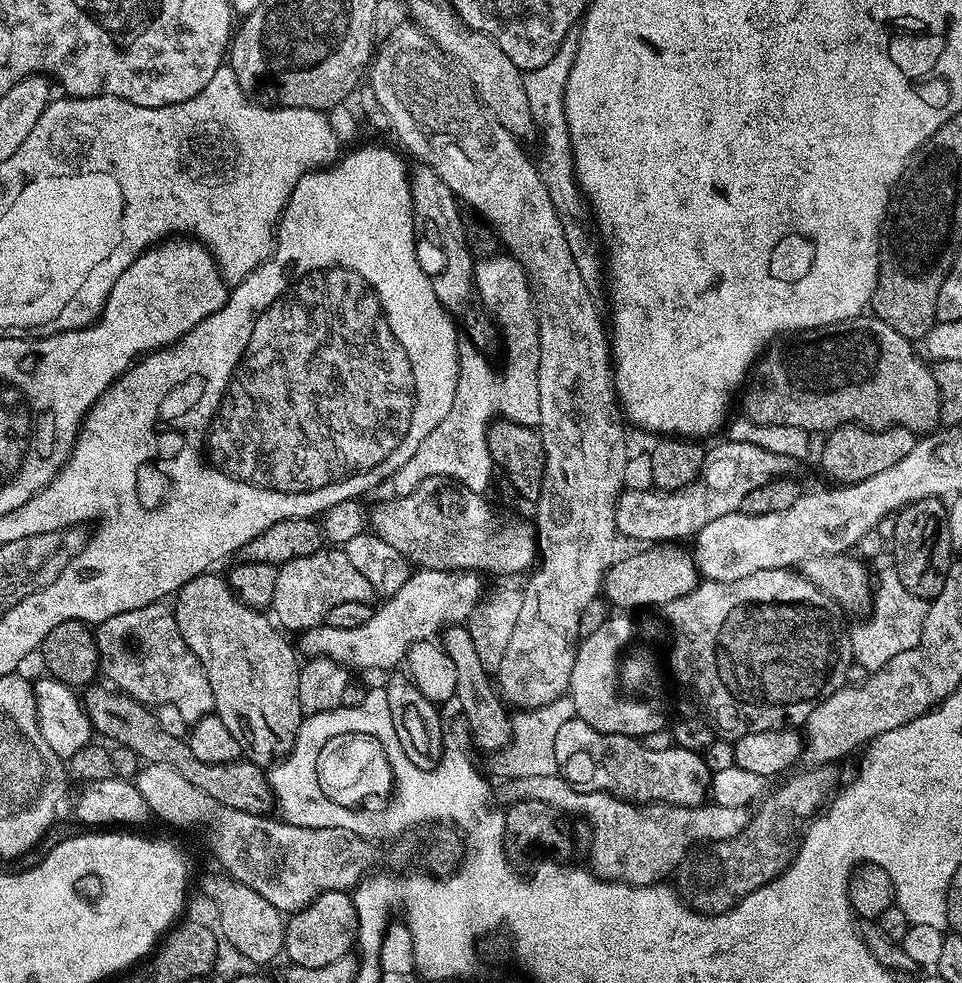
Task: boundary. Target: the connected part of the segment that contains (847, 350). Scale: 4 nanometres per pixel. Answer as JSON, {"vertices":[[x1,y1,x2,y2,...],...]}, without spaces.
{"vertices":[[861,314,852,320,843,320,840,324,826,324,823,328,803,328,801,332,781,334,760,353,753,363,750,373,750,383,743,389,744,412,743,415,755,424,781,424,782,426,794,426,806,430,810,434,827,434,834,428,840,428,844,424,858,424,869,430,883,430,885,428,908,428,917,434,927,434,941,423,940,419,940,391,936,385,936,378,931,367,927,368,916,357,913,341,907,340,894,326,882,322,874,314]]}

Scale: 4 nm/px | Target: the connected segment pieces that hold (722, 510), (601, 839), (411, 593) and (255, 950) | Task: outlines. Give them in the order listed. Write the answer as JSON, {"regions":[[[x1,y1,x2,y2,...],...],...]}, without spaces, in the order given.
{"regions":[[[729,439,723,443,705,451,704,465,698,478,678,490,643,492,640,488,629,487,621,492,616,500,617,533,621,537,629,536,632,540,650,540,646,542,695,537,702,526,710,526,714,518,723,518,725,514,740,511,742,498,746,498,750,490,758,490,758,486,766,486,766,482,774,478,787,477,798,468,797,461,791,460,789,456,774,454,762,446]],[[559,774,522,778,516,780,514,786,516,786,516,794,514,794,516,800,531,798,538,802,546,802,553,804,560,812,575,814,577,817,587,820,588,825,592,828,592,839,590,841,591,871,604,880,612,880,615,884,646,886,647,884,659,884,667,881,669,879,667,876,672,871,675,873,689,859,693,849,705,842,734,838,748,825,750,815,748,808,718,806,711,802,705,802,694,808,687,808,681,804,662,804,659,802,637,804,630,800,620,800,618,797,605,792,579,792]],[[420,568,419,570,413,571,411,575,409,575,408,581,402,585,402,590,398,590,398,594,387,597,387,599,381,603,384,605,382,605,381,608,377,607,375,611,373,611,372,616,369,618,369,620,367,620,367,622,364,623,364,625,354,626,354,630,334,630,334,626,330,626,326,623,321,624,318,628,308,628,305,632,299,633,299,651,308,658,313,656,324,656,327,658,327,660,333,660,334,662,343,664,344,667,349,670,355,670,355,668,392,668,388,670,399,669,396,667,398,667,399,664,401,667,402,661,408,655,408,648,410,646,414,646,414,642,422,642,423,640,431,640,439,637,441,633,443,633,444,629,463,625,465,622,472,619,472,613,476,611,476,607,480,605,480,601,486,592,486,587,484,588,484,584,480,580,483,579,481,573,479,572,447,572,446,570,438,570,437,568]],[[219,875,206,877,202,888,218,908,221,937,225,937,242,957,254,964,268,964,277,956,279,958,284,949,286,920,283,913,271,906,256,890,251,890,229,876]]]}

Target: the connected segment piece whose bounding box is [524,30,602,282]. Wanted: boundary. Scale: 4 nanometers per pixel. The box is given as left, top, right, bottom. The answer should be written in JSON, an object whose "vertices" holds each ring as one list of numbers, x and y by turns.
{"vertices":[[579,31,568,32,566,38,560,44,560,49,554,54,554,58,550,58,550,62,546,62,546,66,527,73,524,77,524,85,526,86,526,98,530,102,530,114,534,118,536,132,545,148,544,164,542,163,540,168,540,177,554,202,554,210,558,210,562,230,566,230,566,242,570,242,570,254,585,280,592,282,595,281,594,278,599,272,601,275,602,252,601,249,600,252,596,249,596,244,592,241,592,232,588,229,590,212,586,207,580,185,576,183,572,139,566,124,566,106,564,105,566,80,570,78,570,68,574,66,579,46]]}

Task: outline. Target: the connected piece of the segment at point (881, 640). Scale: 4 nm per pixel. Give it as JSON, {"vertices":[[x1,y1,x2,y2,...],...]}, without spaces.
{"vertices":[[888,566,888,569,881,572,877,584,875,581,870,602,870,618,851,627,853,661,871,674,890,662,891,658,913,649,921,641,928,605,926,600,911,594,903,586,895,567]]}

